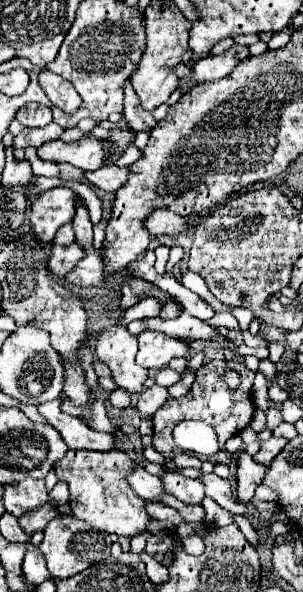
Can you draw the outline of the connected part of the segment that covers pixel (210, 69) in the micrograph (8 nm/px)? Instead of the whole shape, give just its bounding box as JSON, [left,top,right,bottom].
[183,44,249,88]

